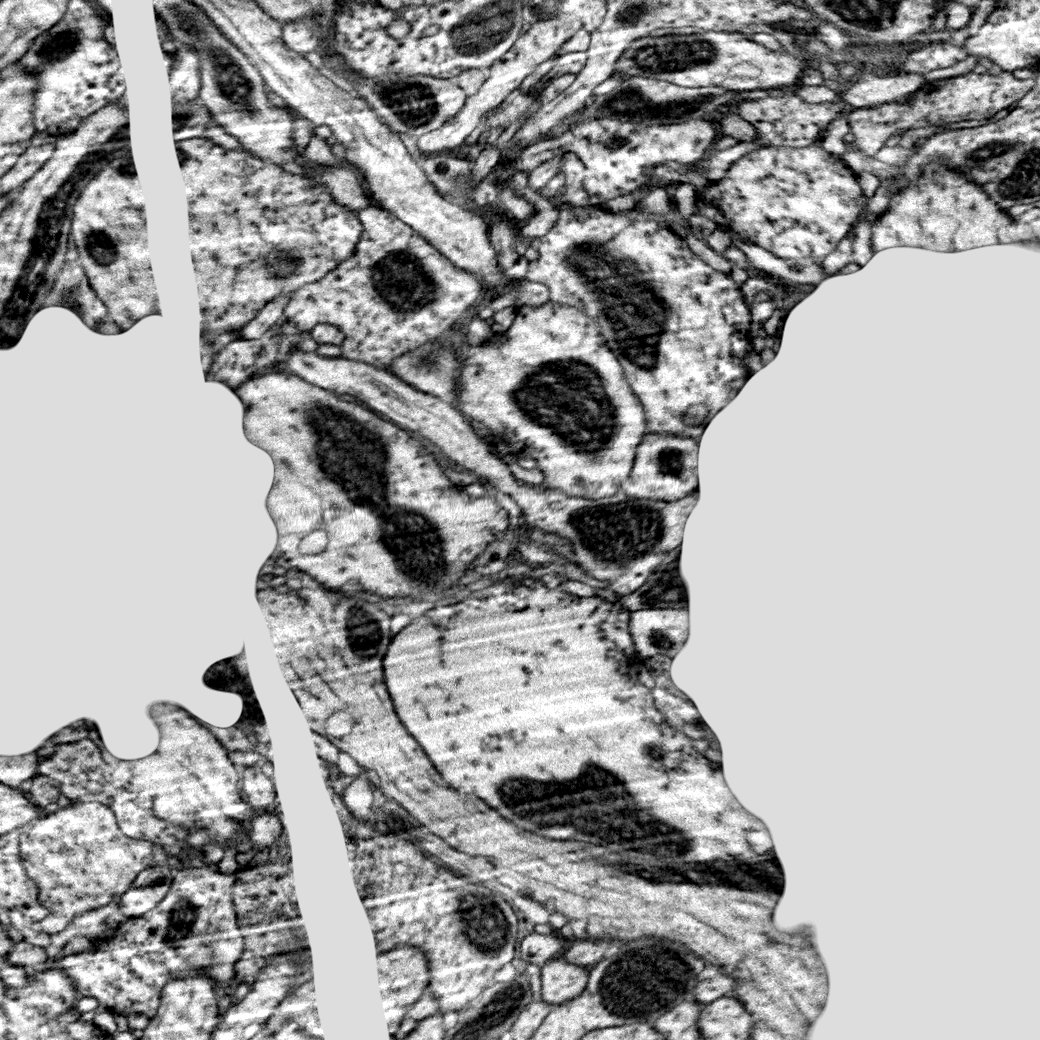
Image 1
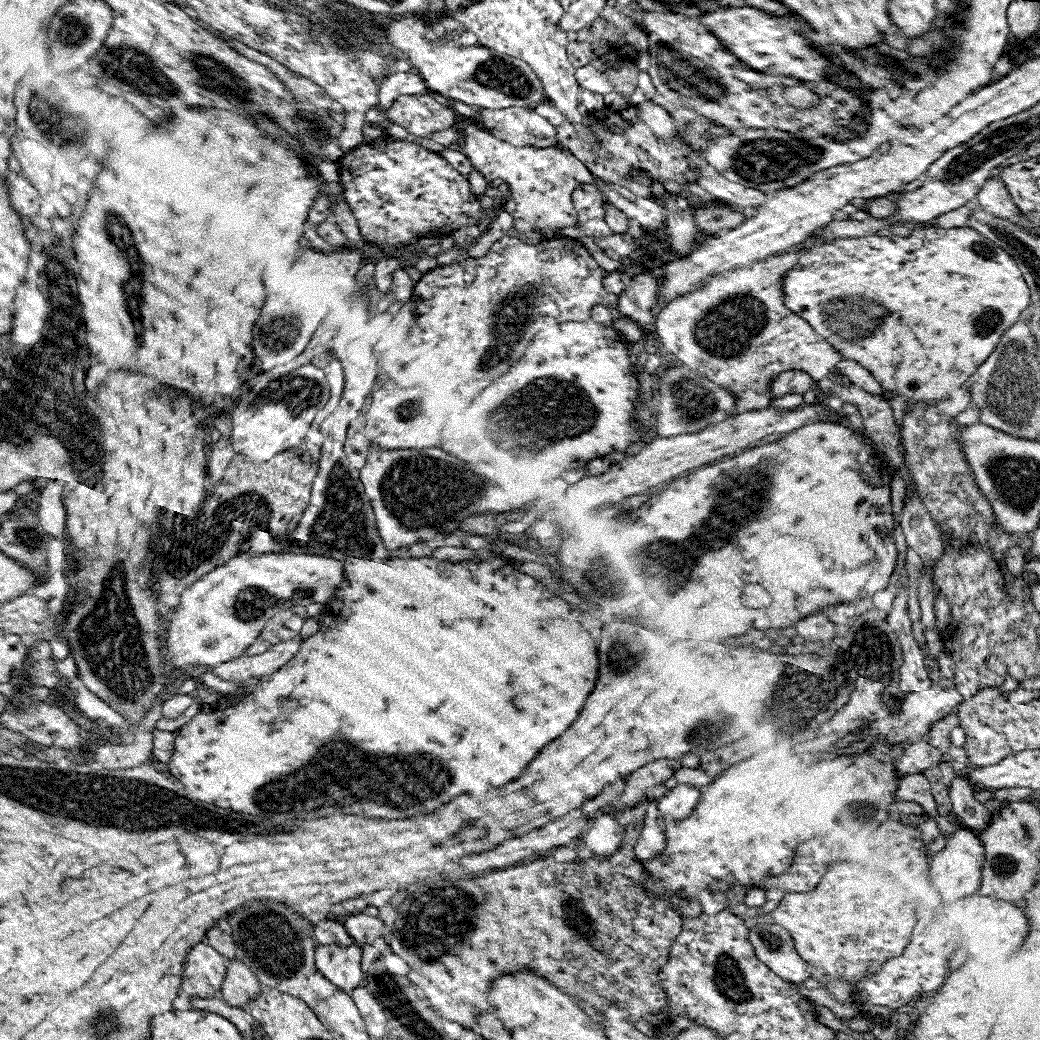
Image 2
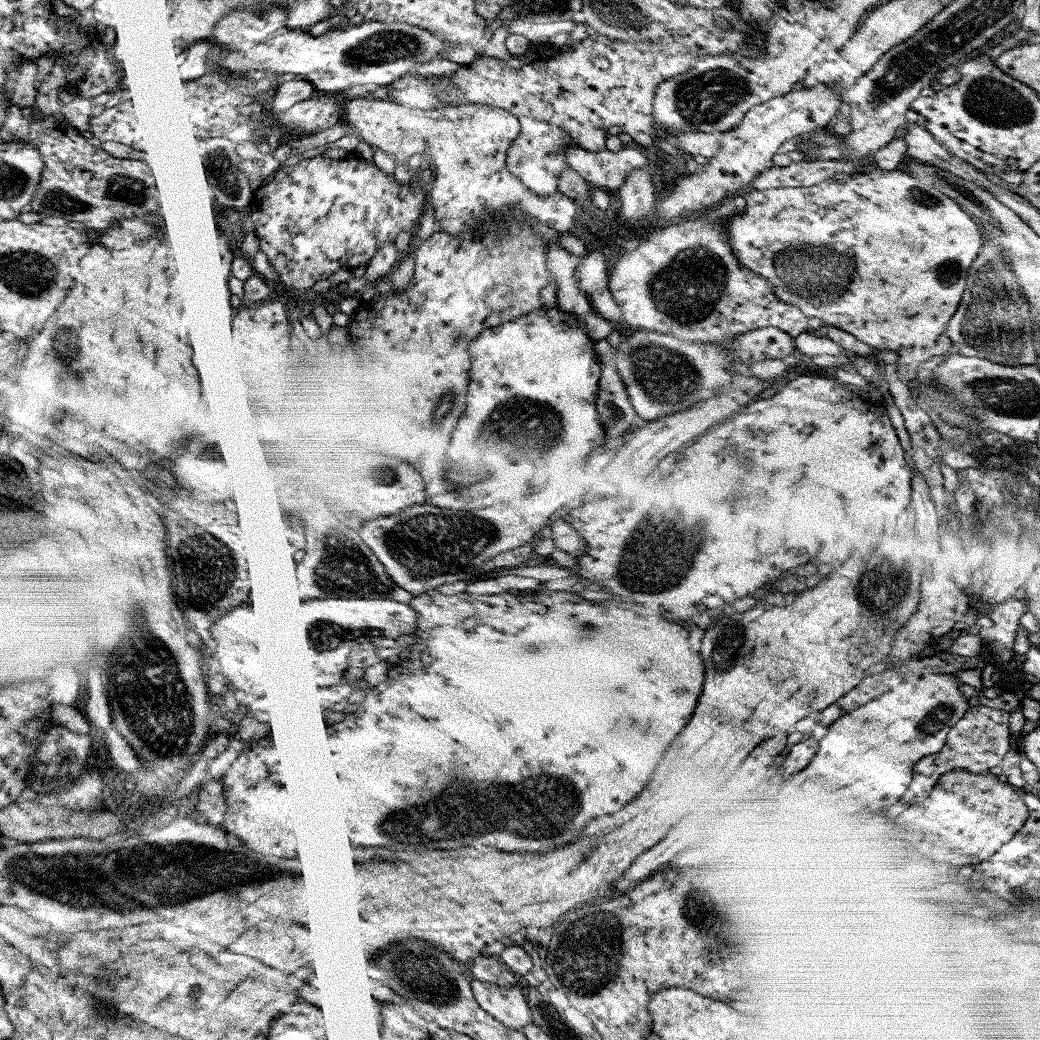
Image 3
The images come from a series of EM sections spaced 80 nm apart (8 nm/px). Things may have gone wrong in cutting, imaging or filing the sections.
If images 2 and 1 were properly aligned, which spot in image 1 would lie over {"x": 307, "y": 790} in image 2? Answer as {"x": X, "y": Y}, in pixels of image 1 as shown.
{"x": 624, "y": 828}

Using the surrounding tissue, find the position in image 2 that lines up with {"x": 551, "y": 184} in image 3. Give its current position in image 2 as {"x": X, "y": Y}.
{"x": 606, "y": 222}

